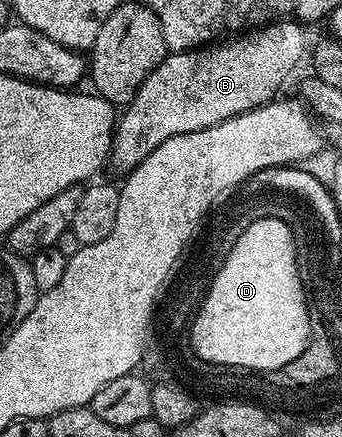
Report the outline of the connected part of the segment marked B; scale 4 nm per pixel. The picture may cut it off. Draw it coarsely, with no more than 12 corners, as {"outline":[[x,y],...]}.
{"outline":[[295,20],[167,54],[123,108],[111,165],[270,102]]}

